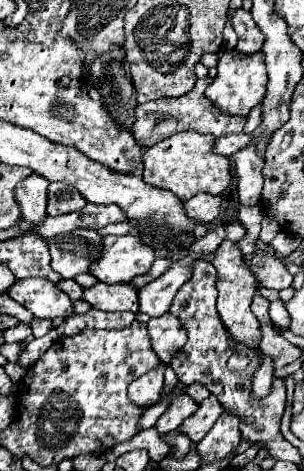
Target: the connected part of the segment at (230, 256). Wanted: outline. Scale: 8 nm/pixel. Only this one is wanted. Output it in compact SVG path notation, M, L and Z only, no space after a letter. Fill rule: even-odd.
M223 240L223 244L215 250L215 256L211 260L211 264L217 268L217 312L219 318L223 320L223 326L227 330L227 334L231 336L231 340L235 344L243 344L247 348L259 348L259 340L261 340L261 330L259 330L259 322L251 312L251 300L255 296L255 278L251 276L251 272L245 266L243 254L237 246L237 242L231 240Z

